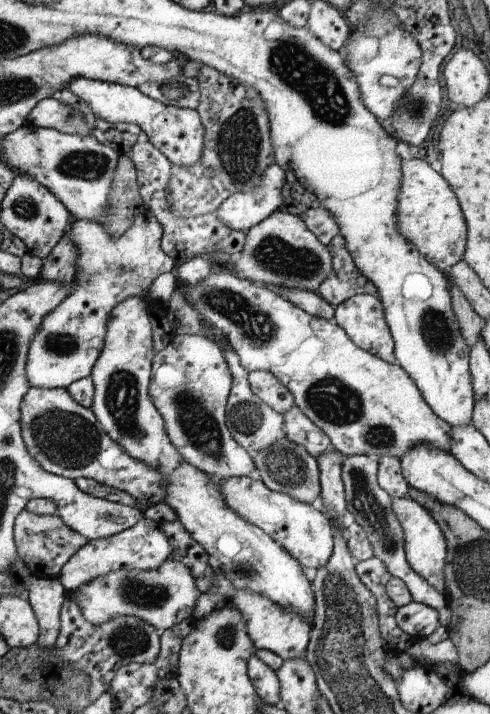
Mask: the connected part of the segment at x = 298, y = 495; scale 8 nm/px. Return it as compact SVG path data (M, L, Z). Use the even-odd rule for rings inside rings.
M284 438L275 444L270 444L268 448L262 448L252 454L252 457L262 479L261 482L264 482L274 492L288 494L306 504L312 504L322 494L318 460L311 456L311 453L302 444L296 444L296 442Z

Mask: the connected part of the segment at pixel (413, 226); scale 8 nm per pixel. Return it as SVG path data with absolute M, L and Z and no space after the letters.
M404 160L403 172L398 207L400 236L415 245L441 272L449 272L466 254L467 222L462 206L450 182L424 160Z

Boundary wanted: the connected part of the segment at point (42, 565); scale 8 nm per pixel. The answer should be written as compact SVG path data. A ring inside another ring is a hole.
M26 508L15 522L14 538L19 558L24 560L31 575L36 578L59 577L71 558L84 544L89 543L86 537L68 528L57 515L36 516L35 513L27 512Z

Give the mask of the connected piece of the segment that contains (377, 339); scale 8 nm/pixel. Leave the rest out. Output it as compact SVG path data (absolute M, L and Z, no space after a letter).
M356 295L335 308L335 322L359 348L398 365L395 343L385 320L384 306L376 296Z

